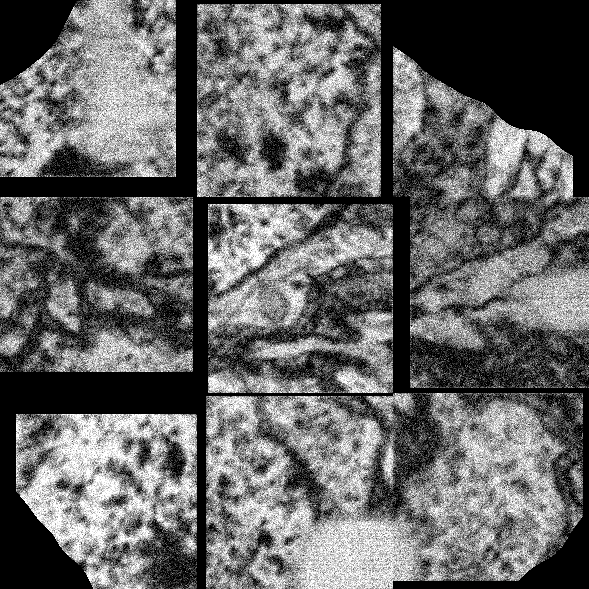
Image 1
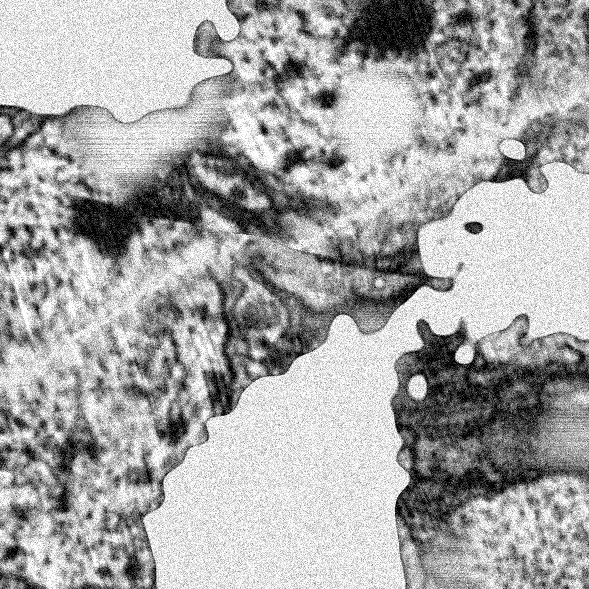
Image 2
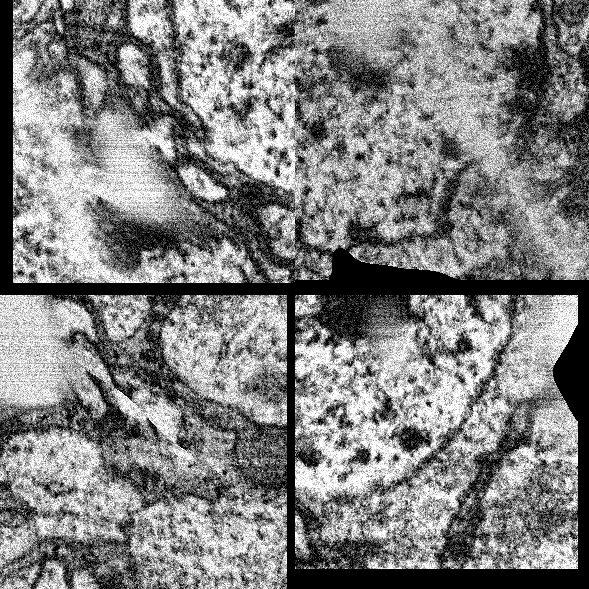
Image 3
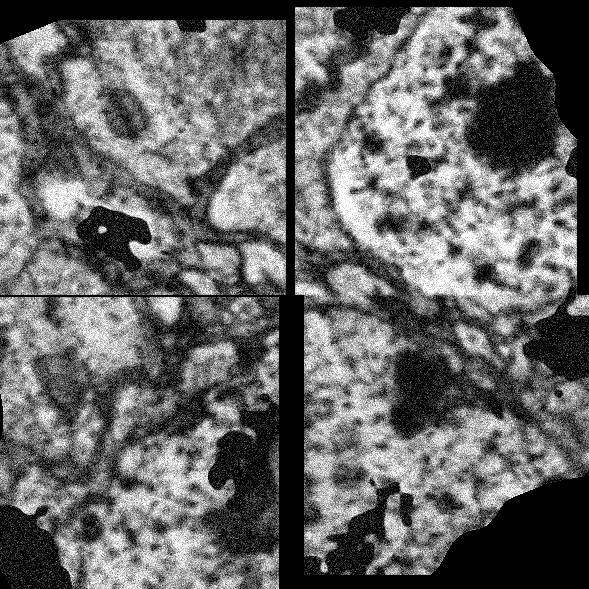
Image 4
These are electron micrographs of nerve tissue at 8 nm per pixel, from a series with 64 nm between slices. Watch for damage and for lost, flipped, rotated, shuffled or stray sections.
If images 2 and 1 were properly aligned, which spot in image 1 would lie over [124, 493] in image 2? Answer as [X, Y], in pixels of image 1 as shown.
[278, 64]

